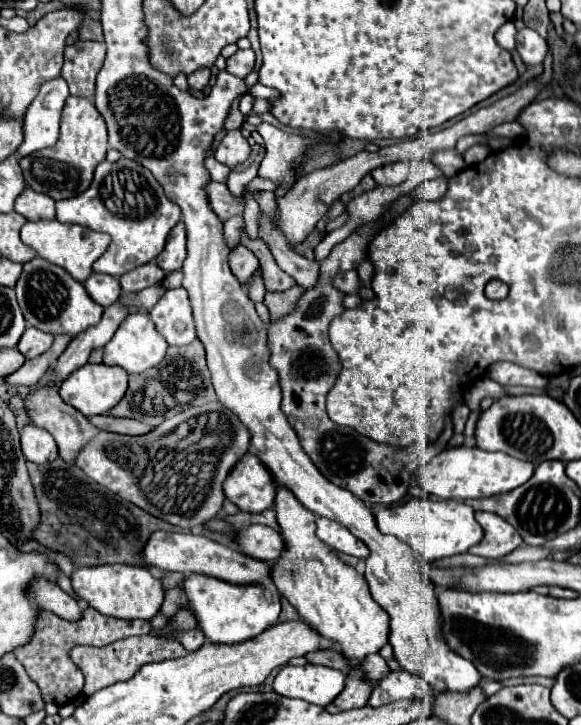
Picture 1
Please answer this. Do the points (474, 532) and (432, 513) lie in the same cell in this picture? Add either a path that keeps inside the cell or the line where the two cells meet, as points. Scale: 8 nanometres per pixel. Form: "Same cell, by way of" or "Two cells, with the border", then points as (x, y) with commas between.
Same cell, by way of (450, 531)

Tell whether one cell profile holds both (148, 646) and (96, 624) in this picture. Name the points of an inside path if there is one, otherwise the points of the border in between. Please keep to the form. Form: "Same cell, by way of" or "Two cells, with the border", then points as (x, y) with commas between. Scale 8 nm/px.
Two cells, with the border (69, 653), (77, 645), (106, 647), (115, 641), (120, 641), (130, 636), (145, 635), (173, 638), (181, 643), (188, 652)

